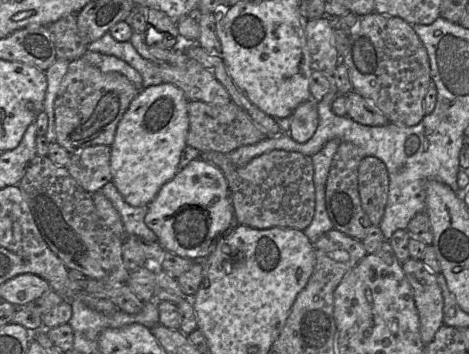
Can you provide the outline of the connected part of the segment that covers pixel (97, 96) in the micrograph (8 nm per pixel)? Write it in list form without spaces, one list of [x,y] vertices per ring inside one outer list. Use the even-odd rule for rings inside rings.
[[[83,57],[70,62],[54,101],[56,143],[70,154],[91,146],[111,146],[120,120],[139,92],[118,72],[102,72]]]

